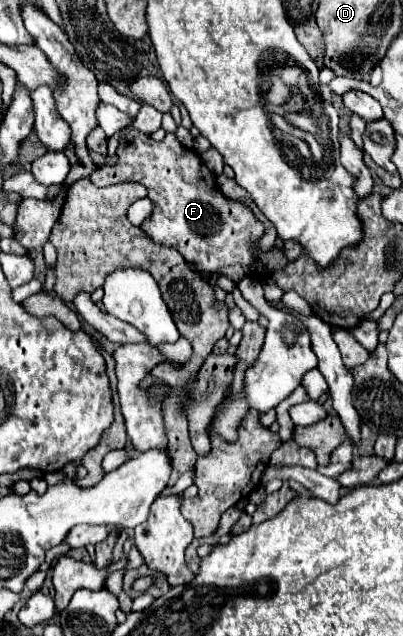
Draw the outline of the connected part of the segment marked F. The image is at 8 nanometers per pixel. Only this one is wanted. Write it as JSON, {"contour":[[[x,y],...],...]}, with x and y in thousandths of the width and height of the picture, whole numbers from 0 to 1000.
{"contour":[[[320,203],[290,234],[290,244],[290,259],[241,263],[231,269],[231,291],[270,294],[310,285],[355,288],[385,319],[385,332],[350,354],[350,360],[380,379],[434,388],[469,414],[479,414],[499,426],[504,436],[529,436],[533,429],[543,429],[543,423],[568,417],[603,417],[623,423],[633,417],[633,395],[653,410],[653,423],[663,432],[712,417],[702,392],[677,388],[667,395],[648,395],[633,388],[658,366],[658,354],[628,338],[618,325],[593,316],[563,313],[533,294],[533,272],[494,250],[479,234],[449,228],[434,209],[414,209],[404,222],[380,222],[370,212]]]}

